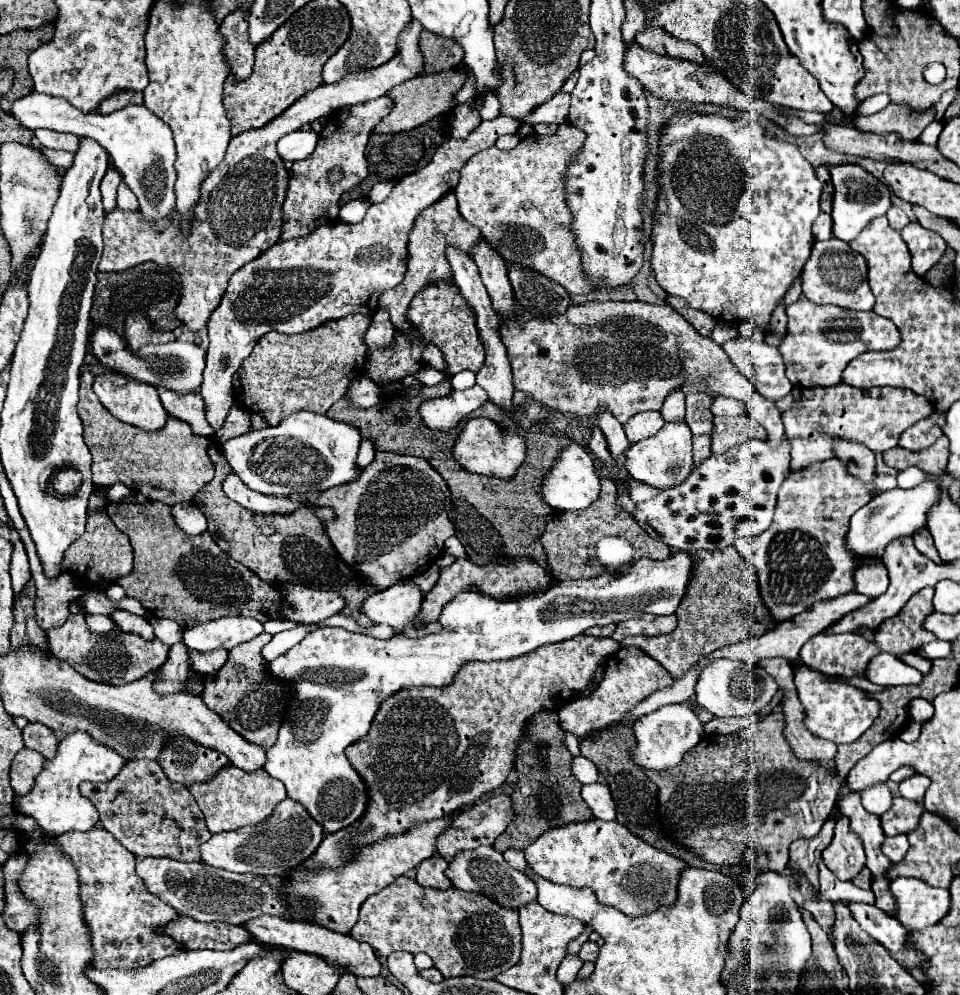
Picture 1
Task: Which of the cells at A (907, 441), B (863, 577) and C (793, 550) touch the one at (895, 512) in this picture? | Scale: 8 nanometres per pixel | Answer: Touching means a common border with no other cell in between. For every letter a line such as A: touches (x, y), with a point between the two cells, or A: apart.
A: apart
B: touches (870, 557)
C: touches (847, 530)

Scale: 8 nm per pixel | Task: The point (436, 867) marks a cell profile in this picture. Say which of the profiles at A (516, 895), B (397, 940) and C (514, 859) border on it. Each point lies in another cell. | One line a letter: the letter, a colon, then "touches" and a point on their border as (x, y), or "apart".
A: touches (446, 874)
B: touches (431, 886)
C: apart

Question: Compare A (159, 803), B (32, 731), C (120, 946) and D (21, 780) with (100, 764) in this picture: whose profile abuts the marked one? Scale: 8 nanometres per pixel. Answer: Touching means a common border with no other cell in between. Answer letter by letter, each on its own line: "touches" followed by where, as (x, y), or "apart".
A: touches (96, 781)
B: touches (56, 750)
C: touches (74, 830)
D: touches (34, 783)

